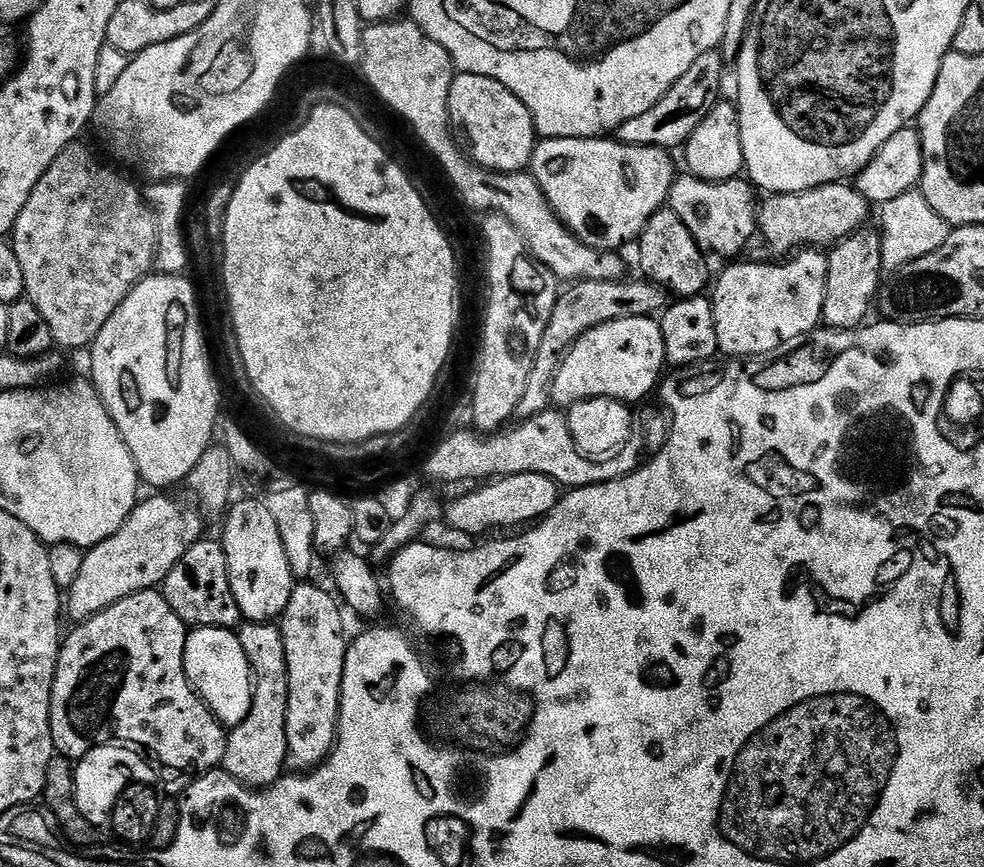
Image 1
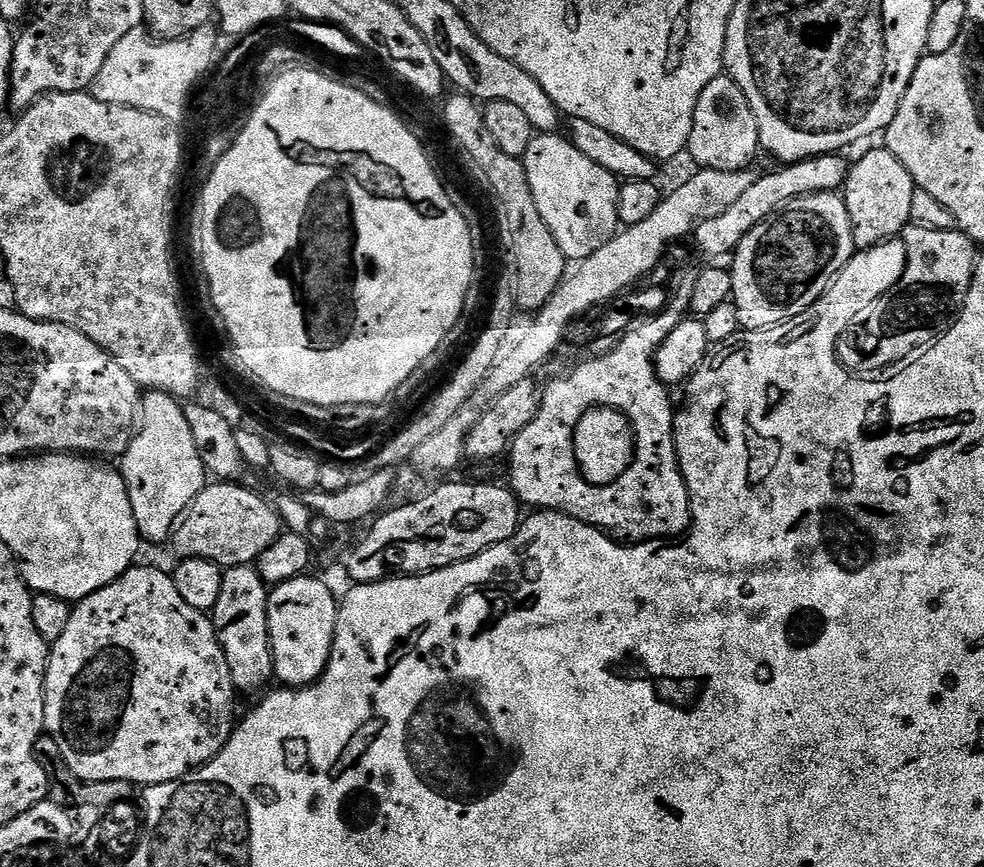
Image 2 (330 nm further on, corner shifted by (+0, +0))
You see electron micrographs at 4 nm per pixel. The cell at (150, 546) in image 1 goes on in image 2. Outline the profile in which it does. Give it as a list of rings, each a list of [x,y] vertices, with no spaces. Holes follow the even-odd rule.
[[[240,482],[205,483],[174,532],[181,557],[209,560],[223,569],[255,565],[261,554],[279,538],[282,531],[279,512],[267,499],[263,500],[258,493],[242,485]]]

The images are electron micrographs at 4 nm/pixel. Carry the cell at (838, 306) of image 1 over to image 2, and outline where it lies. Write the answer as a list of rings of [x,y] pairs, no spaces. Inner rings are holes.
[[[887,147],[872,148],[857,164],[853,163],[848,169],[842,195],[850,214],[857,249],[874,248],[897,239],[912,220],[914,194],[917,190],[906,166],[902,166],[902,162],[898,162],[898,158],[894,158]]]

